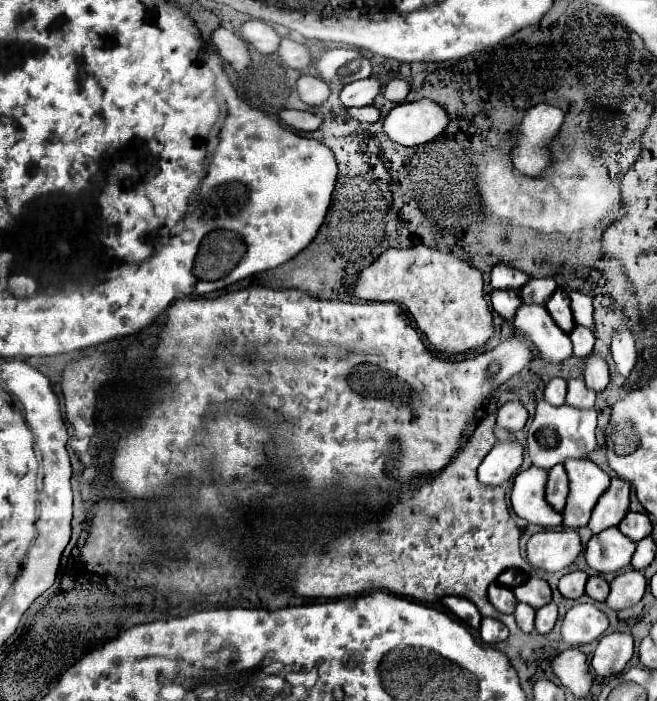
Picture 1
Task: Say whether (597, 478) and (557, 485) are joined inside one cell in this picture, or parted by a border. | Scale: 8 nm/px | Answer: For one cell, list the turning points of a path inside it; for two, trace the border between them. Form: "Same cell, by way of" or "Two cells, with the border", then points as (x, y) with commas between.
Two cells, with the border (562, 513), (565, 510), (567, 499), (569, 496), (568, 475), (565, 471), (563, 464)

